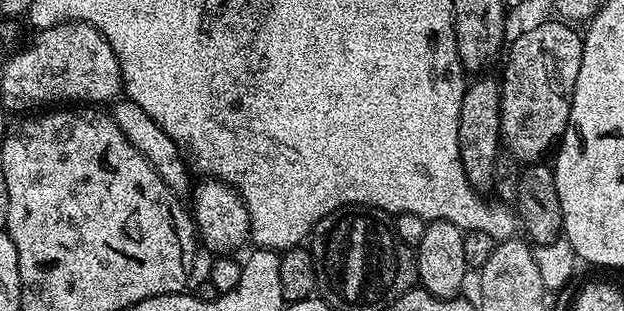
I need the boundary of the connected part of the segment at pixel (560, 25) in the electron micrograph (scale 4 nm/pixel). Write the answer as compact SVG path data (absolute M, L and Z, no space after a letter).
M553 19L520 33L510 53L509 48L505 53L506 65L500 75L500 134L505 151L518 162L541 161L542 155L561 141L570 121L576 74L580 74L582 36L577 27Z

